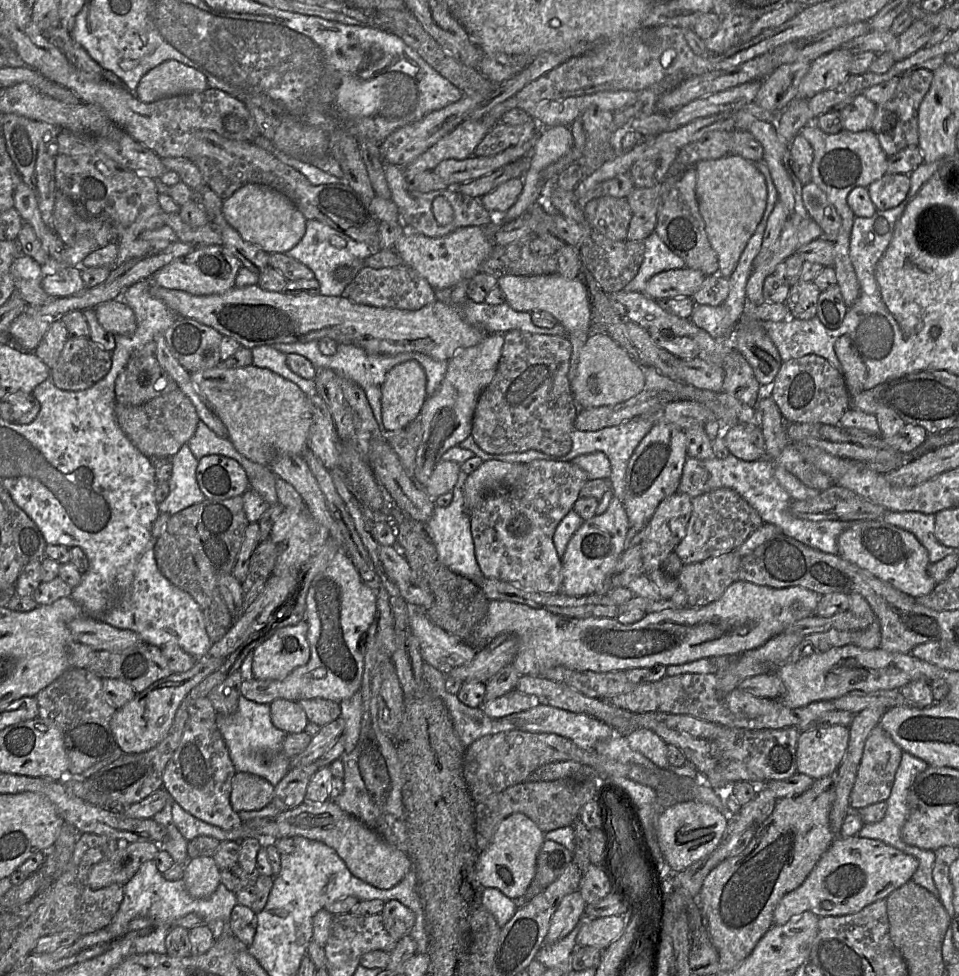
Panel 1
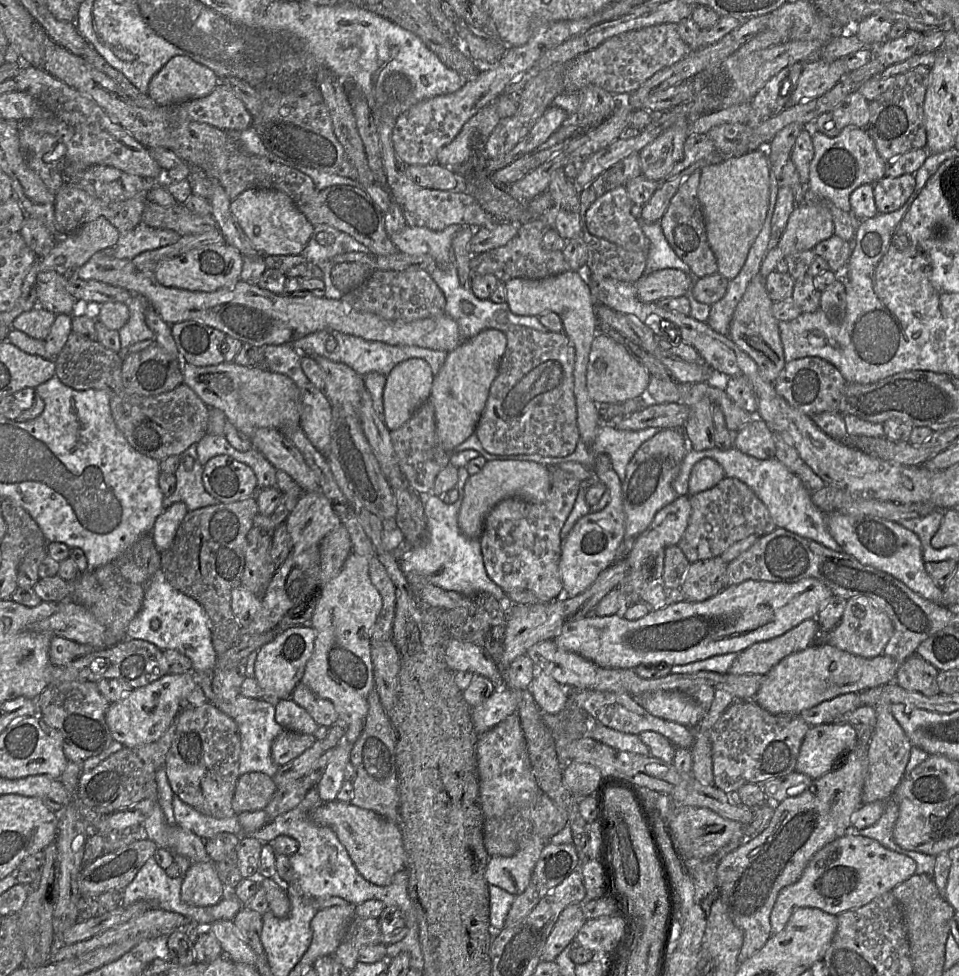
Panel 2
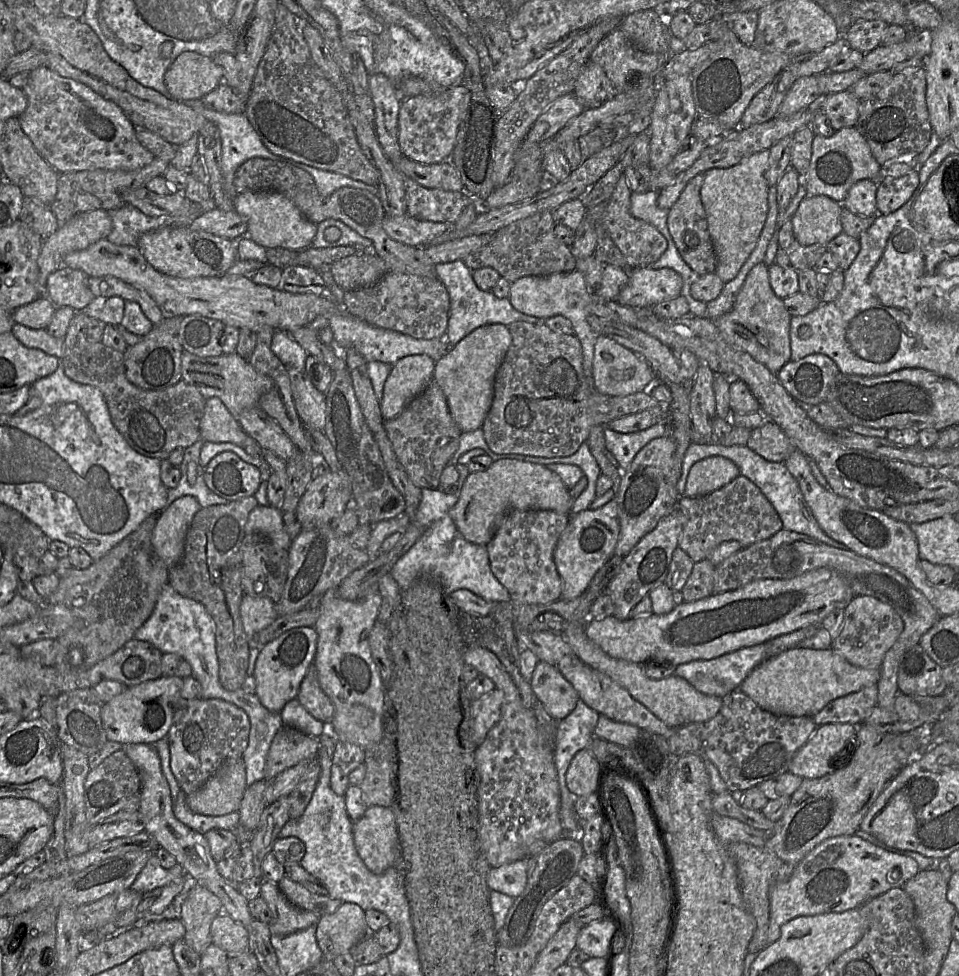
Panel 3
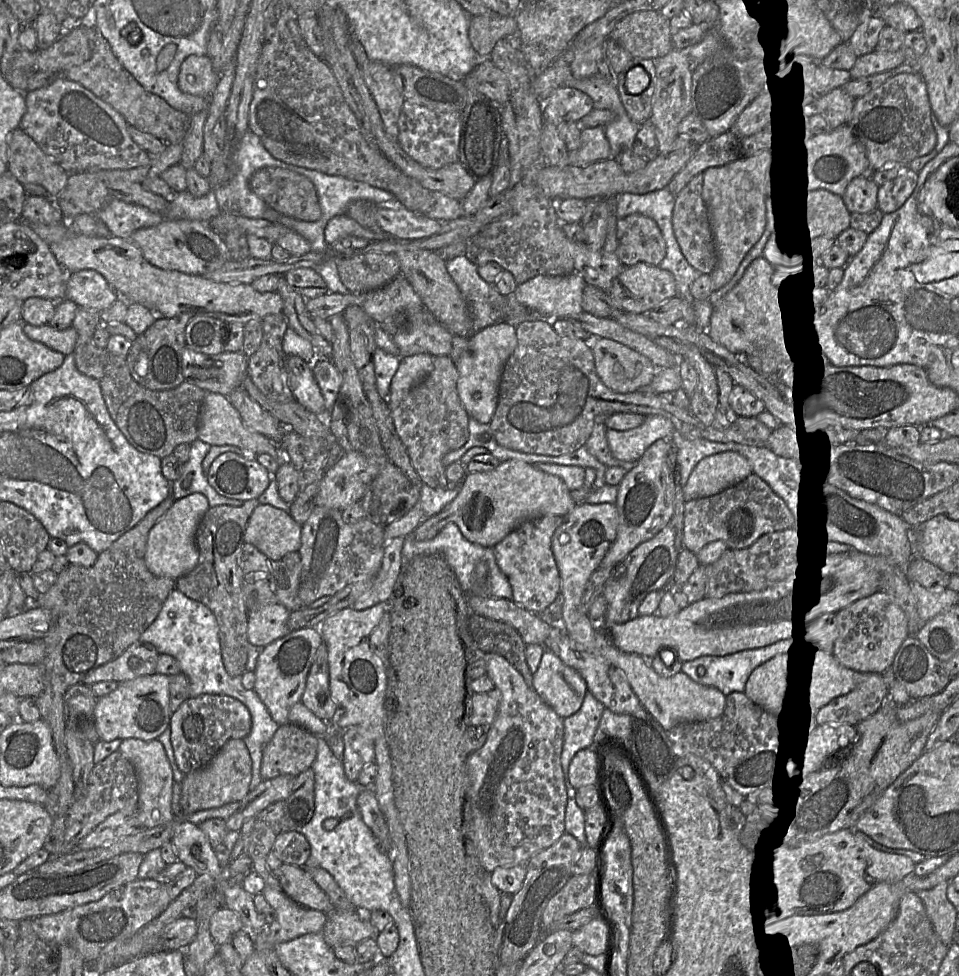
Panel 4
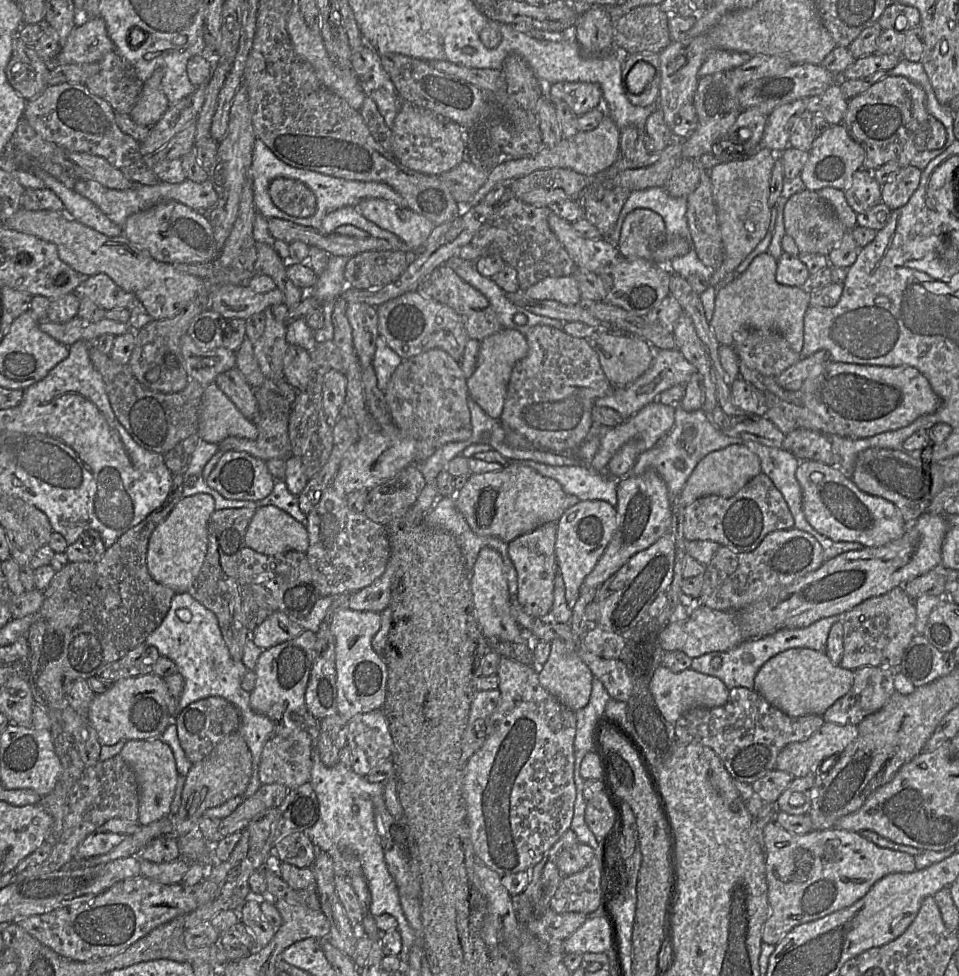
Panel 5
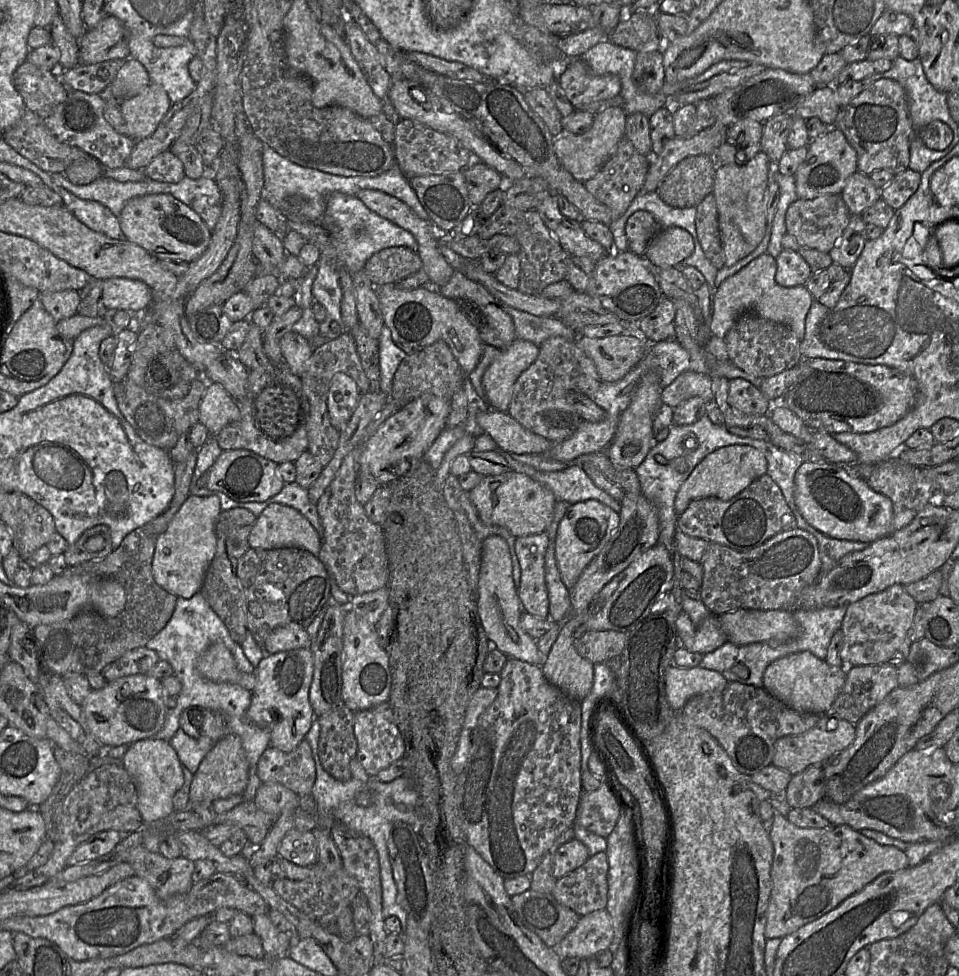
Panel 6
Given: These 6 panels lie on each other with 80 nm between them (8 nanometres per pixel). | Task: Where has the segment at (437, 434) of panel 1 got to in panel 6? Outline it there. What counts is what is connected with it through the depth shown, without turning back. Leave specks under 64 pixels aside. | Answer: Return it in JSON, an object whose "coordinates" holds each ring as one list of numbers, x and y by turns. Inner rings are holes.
{"coordinates":[[516,338,486,369,482,377,485,398,492,409,507,412,515,382,537,359,539,347]]}

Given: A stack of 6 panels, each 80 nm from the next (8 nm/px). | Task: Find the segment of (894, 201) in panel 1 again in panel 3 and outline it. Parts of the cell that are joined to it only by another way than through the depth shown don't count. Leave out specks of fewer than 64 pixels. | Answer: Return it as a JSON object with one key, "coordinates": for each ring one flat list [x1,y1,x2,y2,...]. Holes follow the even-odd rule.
{"coordinates":[[911,170,897,178,877,181,878,214,889,214,900,208,913,195,919,184,918,170]]}

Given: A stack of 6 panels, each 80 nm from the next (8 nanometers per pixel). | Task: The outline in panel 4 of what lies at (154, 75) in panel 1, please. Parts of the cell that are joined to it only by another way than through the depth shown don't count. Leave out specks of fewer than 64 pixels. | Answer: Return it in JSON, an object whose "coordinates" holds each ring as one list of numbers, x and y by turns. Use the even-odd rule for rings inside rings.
{"coordinates":[[189,55,181,64,178,86,188,94,210,97,221,77,209,55]]}

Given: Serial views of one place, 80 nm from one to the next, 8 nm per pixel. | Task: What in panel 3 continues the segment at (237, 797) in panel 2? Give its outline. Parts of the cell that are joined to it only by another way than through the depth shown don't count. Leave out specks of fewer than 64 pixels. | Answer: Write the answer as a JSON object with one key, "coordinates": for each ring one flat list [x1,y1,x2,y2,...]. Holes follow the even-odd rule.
{"coordinates":[[263,779,247,786,238,808,240,824,247,830,254,831,260,816,267,806,264,798,268,779]]}

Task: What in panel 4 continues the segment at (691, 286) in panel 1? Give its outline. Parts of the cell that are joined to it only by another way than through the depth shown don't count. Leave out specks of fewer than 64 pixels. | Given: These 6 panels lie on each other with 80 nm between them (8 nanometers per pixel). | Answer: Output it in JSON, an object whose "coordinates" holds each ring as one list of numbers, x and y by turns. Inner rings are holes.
{"coordinates":[[645,262,625,266,607,293,616,310,636,314,646,314,678,295,674,275,658,265]]}

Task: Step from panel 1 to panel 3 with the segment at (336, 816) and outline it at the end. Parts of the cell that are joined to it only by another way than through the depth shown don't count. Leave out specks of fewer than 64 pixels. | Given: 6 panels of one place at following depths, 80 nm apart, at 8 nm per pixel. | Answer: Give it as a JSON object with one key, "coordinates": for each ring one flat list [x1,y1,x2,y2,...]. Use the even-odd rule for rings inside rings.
{"coordinates":[[370,806,352,825,354,845,366,867,374,874,396,866,401,860,400,842,391,807]]}

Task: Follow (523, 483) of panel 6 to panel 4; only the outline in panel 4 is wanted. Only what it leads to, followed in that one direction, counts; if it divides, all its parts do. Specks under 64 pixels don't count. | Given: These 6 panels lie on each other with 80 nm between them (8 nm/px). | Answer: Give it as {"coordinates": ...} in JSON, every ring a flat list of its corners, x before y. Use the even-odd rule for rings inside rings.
{"coordinates":[[521,460,502,461,489,472,471,472,456,496,440,513,422,522,412,533,416,541,433,538,447,523,455,523,470,542,493,548,526,521,546,515,565,516,577,503,556,475]]}

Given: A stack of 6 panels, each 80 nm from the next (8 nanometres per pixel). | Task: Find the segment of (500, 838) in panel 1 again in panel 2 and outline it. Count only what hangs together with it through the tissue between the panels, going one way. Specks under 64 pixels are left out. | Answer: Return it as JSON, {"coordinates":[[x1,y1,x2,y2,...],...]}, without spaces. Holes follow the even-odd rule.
{"coordinates":[[530,835,521,841,518,851,509,857,491,856,485,871,489,885,518,896,528,887,535,865,548,841]]}

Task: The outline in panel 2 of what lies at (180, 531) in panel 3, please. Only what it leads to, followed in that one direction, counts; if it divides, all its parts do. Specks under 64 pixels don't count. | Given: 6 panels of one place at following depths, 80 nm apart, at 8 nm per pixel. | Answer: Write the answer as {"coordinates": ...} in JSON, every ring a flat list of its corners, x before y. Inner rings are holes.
{"coordinates":[[176,502,163,510,156,519,152,529,152,536,159,553,172,545,176,531,188,512,185,503]]}

